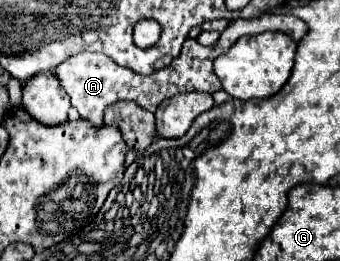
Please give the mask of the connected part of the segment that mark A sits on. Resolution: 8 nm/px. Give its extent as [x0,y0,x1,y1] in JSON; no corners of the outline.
[57,16,307,126]

